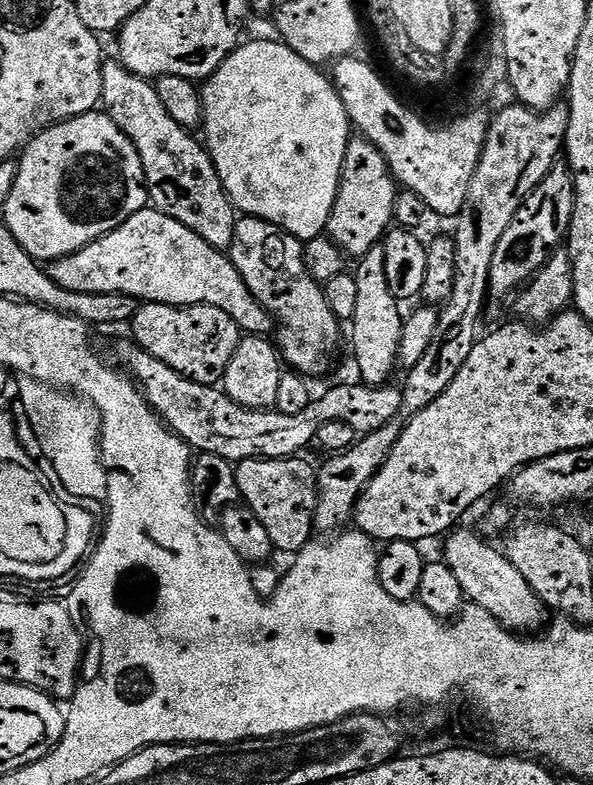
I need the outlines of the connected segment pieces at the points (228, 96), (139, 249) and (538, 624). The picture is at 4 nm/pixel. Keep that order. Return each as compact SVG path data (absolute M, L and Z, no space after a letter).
M279 39L252 40L249 44L247 42L241 43L220 63L216 73L203 81L200 93L200 108L204 112L202 121L204 136L202 135L202 140L214 162L214 166L218 170L218 178L232 203L243 215L257 216L260 220L265 220L282 230L286 230L302 242L310 241L315 236L325 235L328 219L340 189L340 171L344 165L346 146L350 139L350 121L344 109L342 98L336 92L336 86L331 79L325 73L323 76L320 72L323 71L317 65L306 62L306 58L302 58L294 50L290 50L287 44Z
M151 206L135 212L113 232L82 250L51 261L46 271L55 284L78 294L121 292L141 302L168 304L172 308L209 304L226 310L241 333L267 337L274 328L271 314L250 294L227 251L210 246L194 230Z
M465 526L457 527L447 533L444 544L443 563L454 570L458 582L462 585L465 597L471 603L482 606L486 614L494 614L503 628L509 628L517 634L536 634L545 627L546 609L544 603L530 590L530 582L514 570L514 566L504 557L503 551L492 544L487 544L476 532Z

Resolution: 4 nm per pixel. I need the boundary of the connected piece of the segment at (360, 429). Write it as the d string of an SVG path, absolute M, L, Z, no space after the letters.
M127 342L117 350L116 356L135 380L157 416L181 436L189 448L197 453L218 454L218 458L232 461L235 456L244 460L290 460L301 455L309 443L315 441L318 430L326 422L346 422L354 426L357 434L382 430L400 414L402 391L399 387L375 384L336 384L317 395L298 414L282 414L272 408L247 408L234 402L224 393L223 387L199 384L182 374L170 370L166 362L158 362L154 354Z

